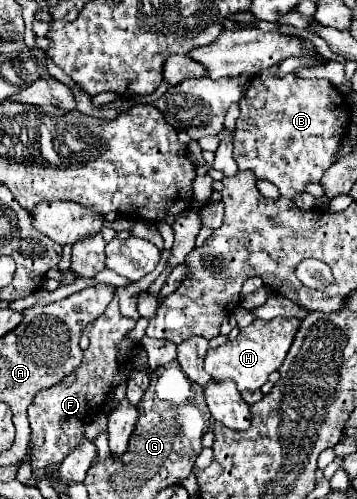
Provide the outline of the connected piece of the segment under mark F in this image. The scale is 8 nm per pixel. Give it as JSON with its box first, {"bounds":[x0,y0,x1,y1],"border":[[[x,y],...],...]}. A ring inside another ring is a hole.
{"bounds":[29,299,147,469],"border":[[[113,299],[105,313],[89,323],[83,329],[83,335],[89,337],[89,349],[83,355],[81,365],[75,369],[75,373],[67,375],[63,383],[57,387],[51,387],[47,391],[41,391],[35,397],[35,403],[29,407],[29,423],[31,423],[31,467],[33,469],[45,469],[59,465],[83,439],[83,423],[95,415],[105,399],[115,391],[115,387],[125,381],[135,367],[147,369],[147,355],[143,353],[143,347],[137,347],[137,357],[131,357],[127,363],[117,361],[117,345],[127,337],[127,333],[135,327],[135,321],[129,317],[123,317],[119,313],[117,301]]]}

